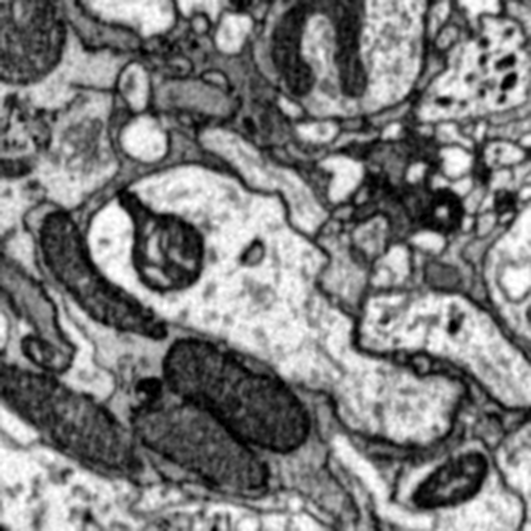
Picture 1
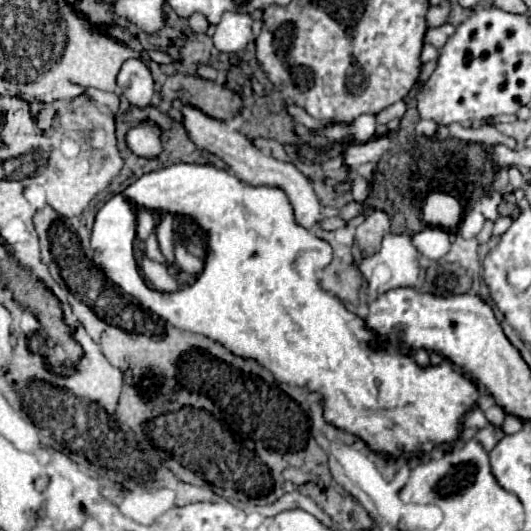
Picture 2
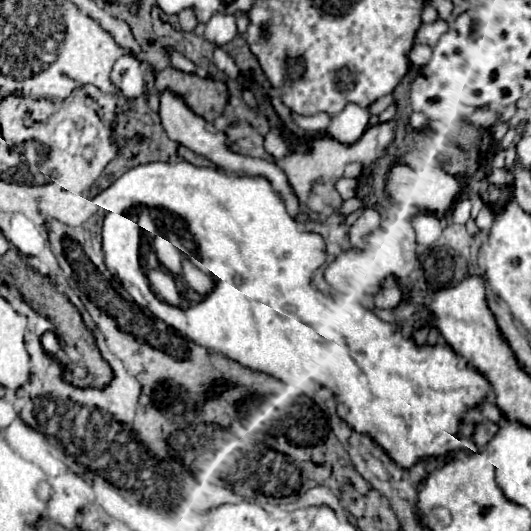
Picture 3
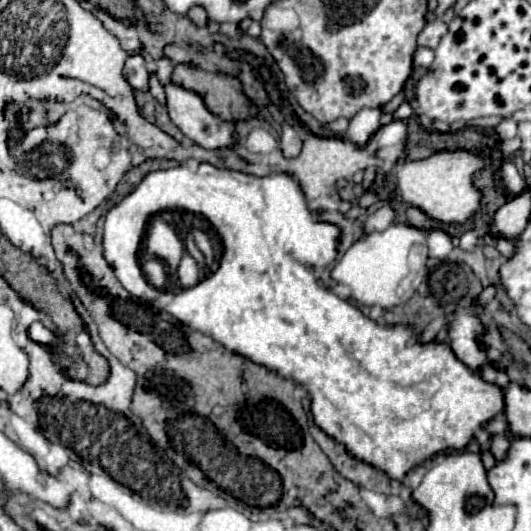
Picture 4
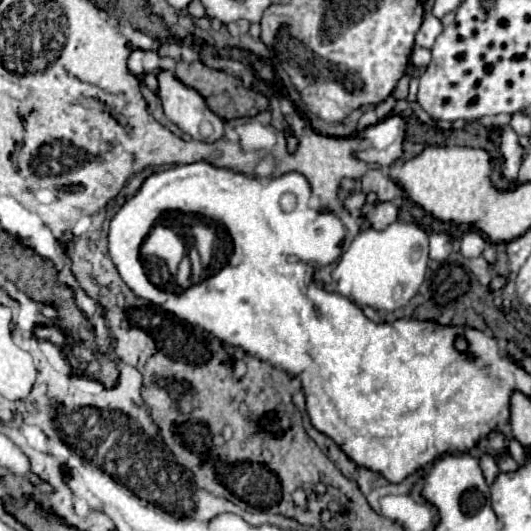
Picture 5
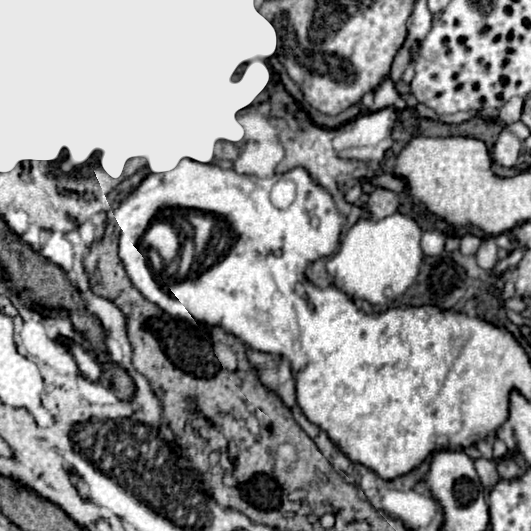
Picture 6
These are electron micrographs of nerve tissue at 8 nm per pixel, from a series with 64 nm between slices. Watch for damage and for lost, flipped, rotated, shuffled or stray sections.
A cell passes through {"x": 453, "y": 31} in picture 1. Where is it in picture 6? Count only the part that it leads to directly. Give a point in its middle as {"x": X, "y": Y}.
{"x": 419, "y": 23}

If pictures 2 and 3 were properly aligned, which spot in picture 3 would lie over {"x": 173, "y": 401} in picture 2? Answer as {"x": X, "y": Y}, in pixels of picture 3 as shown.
{"x": 186, "y": 415}

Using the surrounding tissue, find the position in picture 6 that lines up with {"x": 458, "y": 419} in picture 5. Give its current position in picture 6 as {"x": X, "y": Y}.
{"x": 452, "y": 413}

